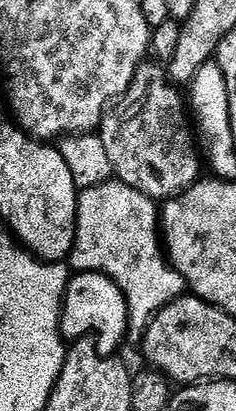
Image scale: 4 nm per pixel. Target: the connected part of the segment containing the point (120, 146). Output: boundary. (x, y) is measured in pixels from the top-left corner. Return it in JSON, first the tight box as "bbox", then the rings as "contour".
{"bbox":[99,62,203,202],"contour":[[[146,62],[136,72],[126,93],[128,106],[120,105],[119,114],[108,117],[99,132],[110,155],[114,177],[156,202],[179,196],[203,172],[196,131],[189,121],[186,99],[179,92],[162,65]]]}

